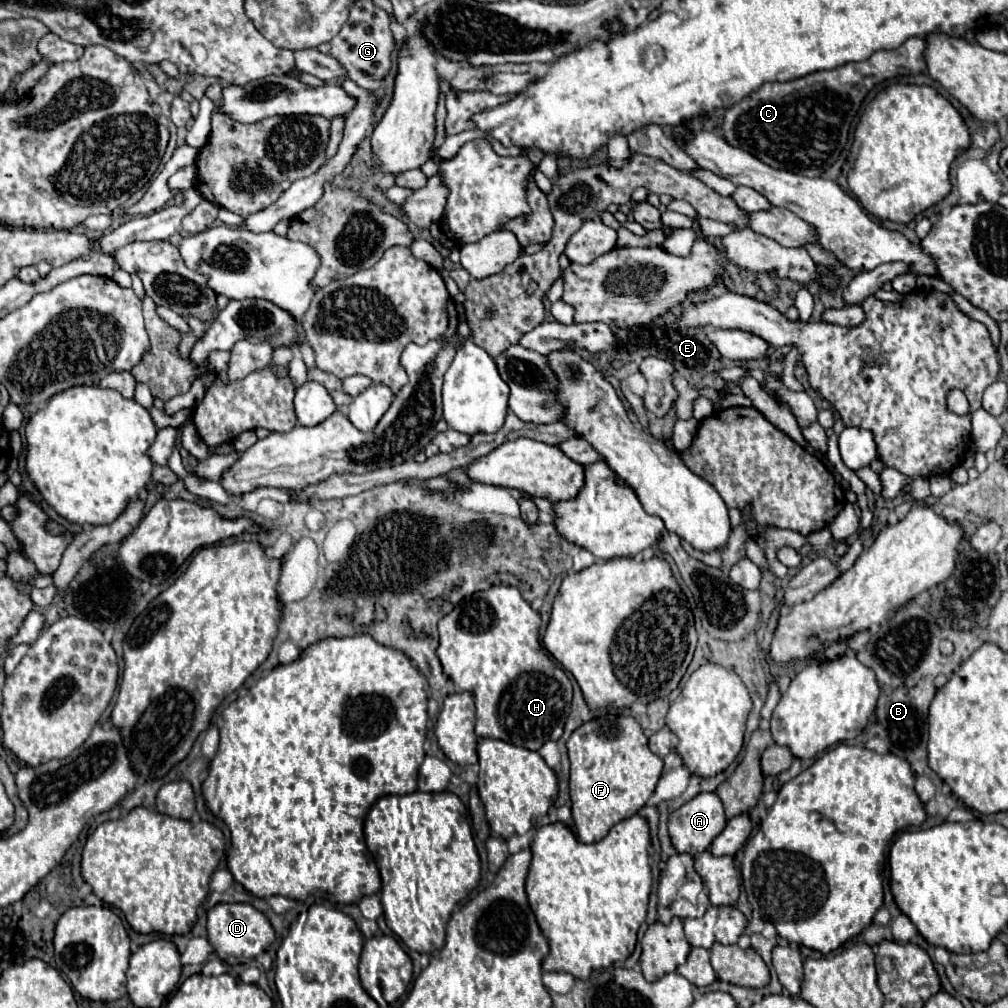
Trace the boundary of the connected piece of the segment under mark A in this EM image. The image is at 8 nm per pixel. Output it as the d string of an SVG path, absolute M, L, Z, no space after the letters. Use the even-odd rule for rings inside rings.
M700 793L668 817L674 849L688 855L706 851L724 825L724 807L716 793Z

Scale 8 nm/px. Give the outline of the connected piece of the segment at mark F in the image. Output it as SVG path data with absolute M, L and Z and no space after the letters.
M634 717L592 719L574 731L566 745L576 833L582 843L596 843L616 823L630 819L646 805L662 775L662 759L648 749L648 739Z

